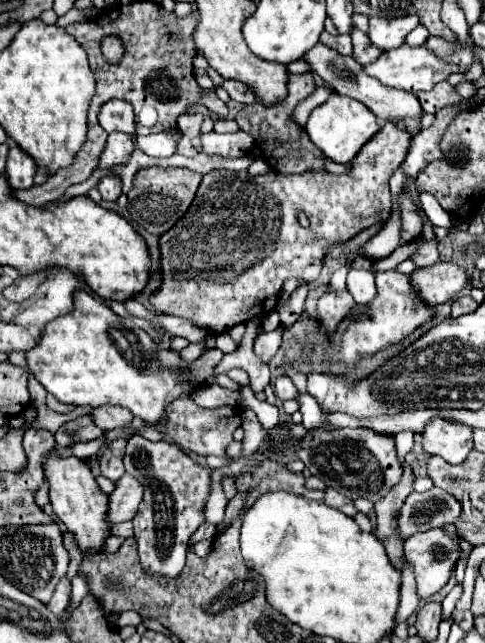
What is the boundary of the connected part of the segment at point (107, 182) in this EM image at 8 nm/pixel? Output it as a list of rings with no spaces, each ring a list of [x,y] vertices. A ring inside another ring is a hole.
[[[108,175],[98,183],[98,189],[100,189],[102,201],[116,201],[120,197],[120,193],[122,193],[122,183],[120,183],[118,177]]]

